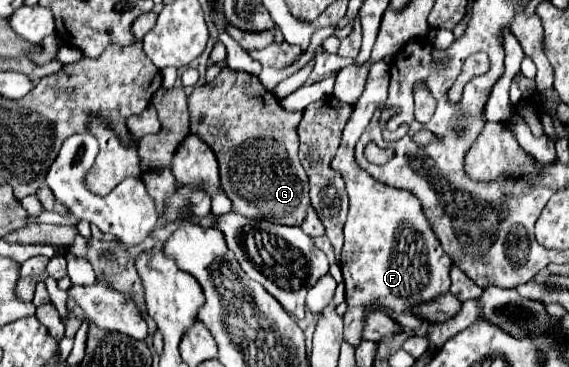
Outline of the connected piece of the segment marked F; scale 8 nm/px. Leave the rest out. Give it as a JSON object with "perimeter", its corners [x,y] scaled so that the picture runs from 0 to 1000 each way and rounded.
{"perimeter":[[[670,163],[670,169],[656,174],[656,185],[649,196],[641,251],[634,256],[634,267],[620,289],[617,327],[610,332],[610,343],[603,354],[599,398],[585,431],[585,458],[599,469],[613,537],[613,572],[610,605],[606,605],[606,670],[599,687],[599,741],[603,741],[606,785],[610,785],[610,796],[606,796],[610,850],[603,856],[603,888],[606,888],[603,916],[606,916],[606,932],[617,937],[620,948],[627,948],[634,937],[641,861],[645,861],[645,850],[652,850],[645,834],[670,834],[670,839],[691,845],[694,856],[719,856],[719,850],[726,850],[726,834],[761,823],[775,801],[789,796],[789,730],[796,719],[793,703],[779,687],[764,638],[757,632],[757,616],[750,610],[750,599],[743,589],[736,545],[715,518],[691,518],[691,512],[656,490],[624,441],[620,403],[624,403],[631,371],[638,365],[638,354],[645,349],[645,338],[652,332],[656,305],[680,272],[680,240],[684,240],[684,180]]]}

